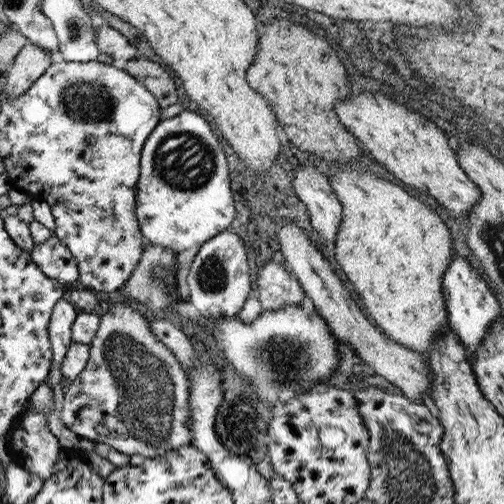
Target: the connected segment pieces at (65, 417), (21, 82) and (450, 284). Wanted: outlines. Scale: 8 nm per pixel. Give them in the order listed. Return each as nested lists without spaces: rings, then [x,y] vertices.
[[[124,301],[109,303],[111,308],[100,317],[97,330],[93,338],[89,341],[88,359],[83,370],[77,374],[77,378],[64,390],[61,414],[58,417],[62,420],[62,423],[77,436],[95,443],[108,444],[117,452],[122,452],[129,456],[131,454],[141,454],[145,458],[161,457],[165,453],[173,452],[176,448],[191,444],[191,432],[188,425],[190,423],[190,412],[188,409],[189,379],[183,366],[177,362],[170,348],[163,346],[161,341],[154,335],[154,332],[150,329],[150,316],[147,315],[147,312],[144,311],[141,314],[137,308],[125,304]]]
[[[27,44],[17,53],[5,75],[5,87],[1,94],[5,98],[17,98],[45,73],[51,60],[43,48],[37,48],[33,44]]]
[[[451,255],[448,267],[442,276],[441,286],[449,332],[460,340],[459,344],[466,350],[470,362],[472,354],[481,344],[481,339],[490,327],[492,320],[494,321],[500,315],[501,305],[477,271],[458,255]]]

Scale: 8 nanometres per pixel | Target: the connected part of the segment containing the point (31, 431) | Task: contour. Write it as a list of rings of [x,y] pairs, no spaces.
[[[49,386],[37,387],[28,398],[30,404],[24,415],[12,423],[6,430],[7,439],[4,440],[7,456],[11,463],[37,475],[42,481],[48,479],[53,472],[53,463],[60,454],[60,444],[57,437],[48,429],[46,414],[52,408],[53,392]]]

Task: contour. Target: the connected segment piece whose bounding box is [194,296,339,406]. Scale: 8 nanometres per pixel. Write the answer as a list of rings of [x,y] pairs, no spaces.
[[[305,296],[300,305],[283,305],[275,311],[261,311],[255,320],[243,324],[239,319],[194,318],[197,326],[209,330],[219,356],[237,374],[247,374],[262,403],[283,404],[293,396],[313,389],[320,380],[333,374],[337,366],[337,338],[324,318]]]

